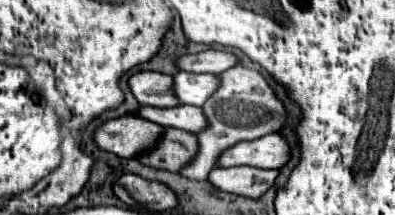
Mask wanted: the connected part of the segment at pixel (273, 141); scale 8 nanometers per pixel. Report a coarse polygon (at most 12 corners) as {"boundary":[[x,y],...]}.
{"boundary":[[272,133],[240,141],[218,157],[218,167],[280,169],[288,143]]}

